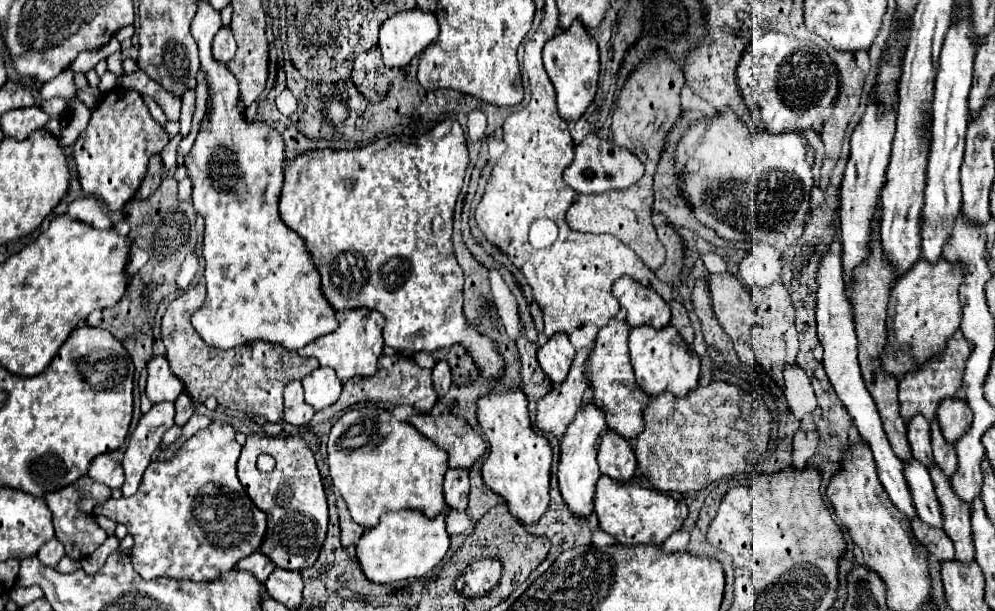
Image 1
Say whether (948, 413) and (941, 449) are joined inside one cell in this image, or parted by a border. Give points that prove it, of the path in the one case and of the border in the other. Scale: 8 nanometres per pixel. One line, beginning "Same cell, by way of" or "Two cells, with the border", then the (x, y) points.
Two cells, with the border (936, 419), (938, 422), (938, 427), (941, 429), (941, 434), (945, 437), (945, 440), (948, 441), (949, 444), (954, 445)

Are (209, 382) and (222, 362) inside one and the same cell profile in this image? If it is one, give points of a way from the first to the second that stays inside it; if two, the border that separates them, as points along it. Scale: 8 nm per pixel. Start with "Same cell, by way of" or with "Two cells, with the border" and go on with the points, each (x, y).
Same cell, by way of (216, 373)

